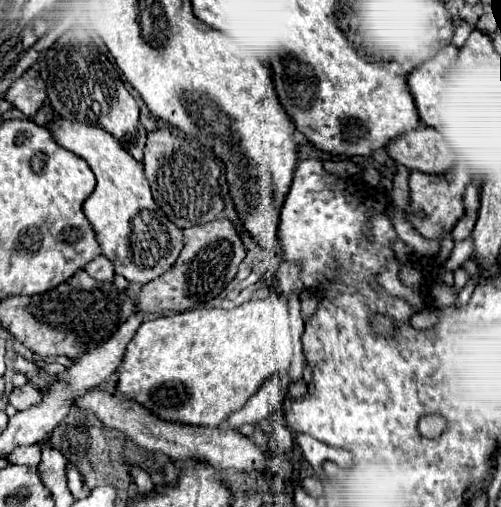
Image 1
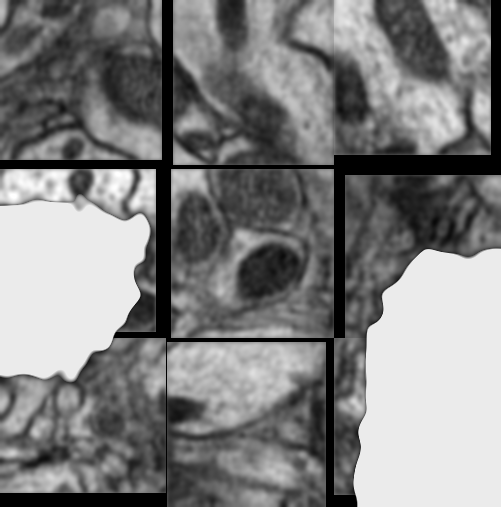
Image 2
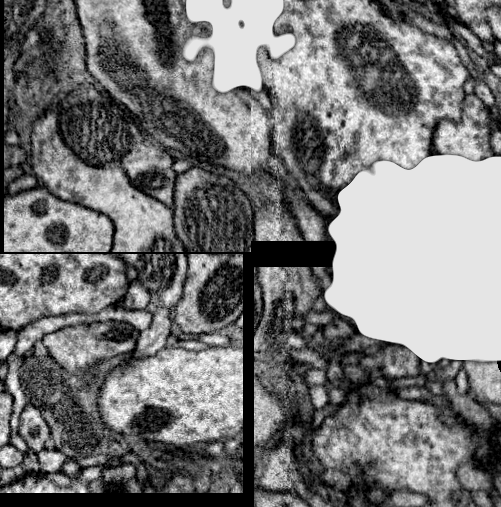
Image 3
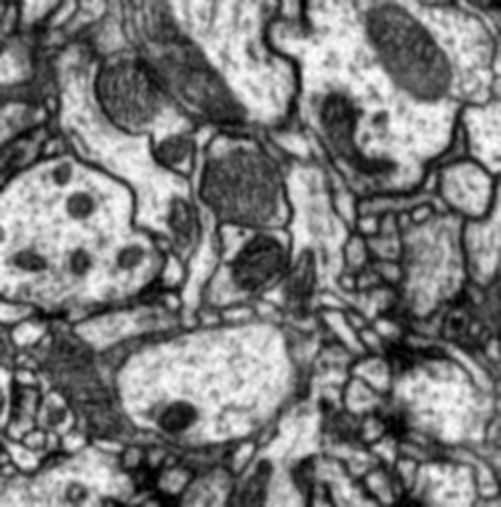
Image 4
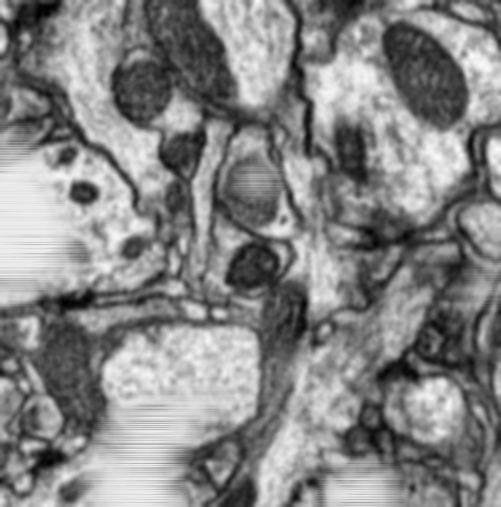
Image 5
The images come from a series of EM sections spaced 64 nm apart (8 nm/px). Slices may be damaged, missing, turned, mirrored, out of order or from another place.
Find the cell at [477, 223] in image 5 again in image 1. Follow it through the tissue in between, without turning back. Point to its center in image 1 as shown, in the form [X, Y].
[425, 150]

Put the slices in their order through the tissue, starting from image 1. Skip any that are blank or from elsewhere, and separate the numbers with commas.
1, 2, 3, 4, 5

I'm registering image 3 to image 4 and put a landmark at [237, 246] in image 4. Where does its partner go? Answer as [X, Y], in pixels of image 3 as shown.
[203, 272]

